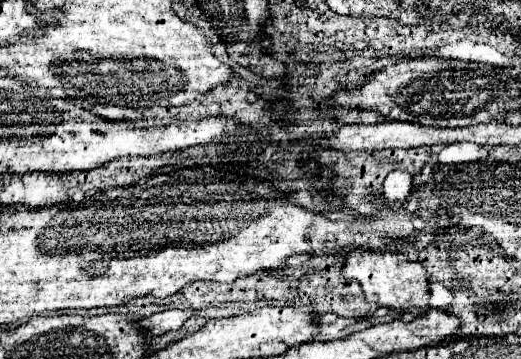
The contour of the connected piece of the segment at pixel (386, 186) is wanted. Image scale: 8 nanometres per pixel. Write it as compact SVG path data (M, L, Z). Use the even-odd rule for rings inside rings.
M395 170L383 182L383 196L389 201L405 200L412 187L412 176L407 171Z

